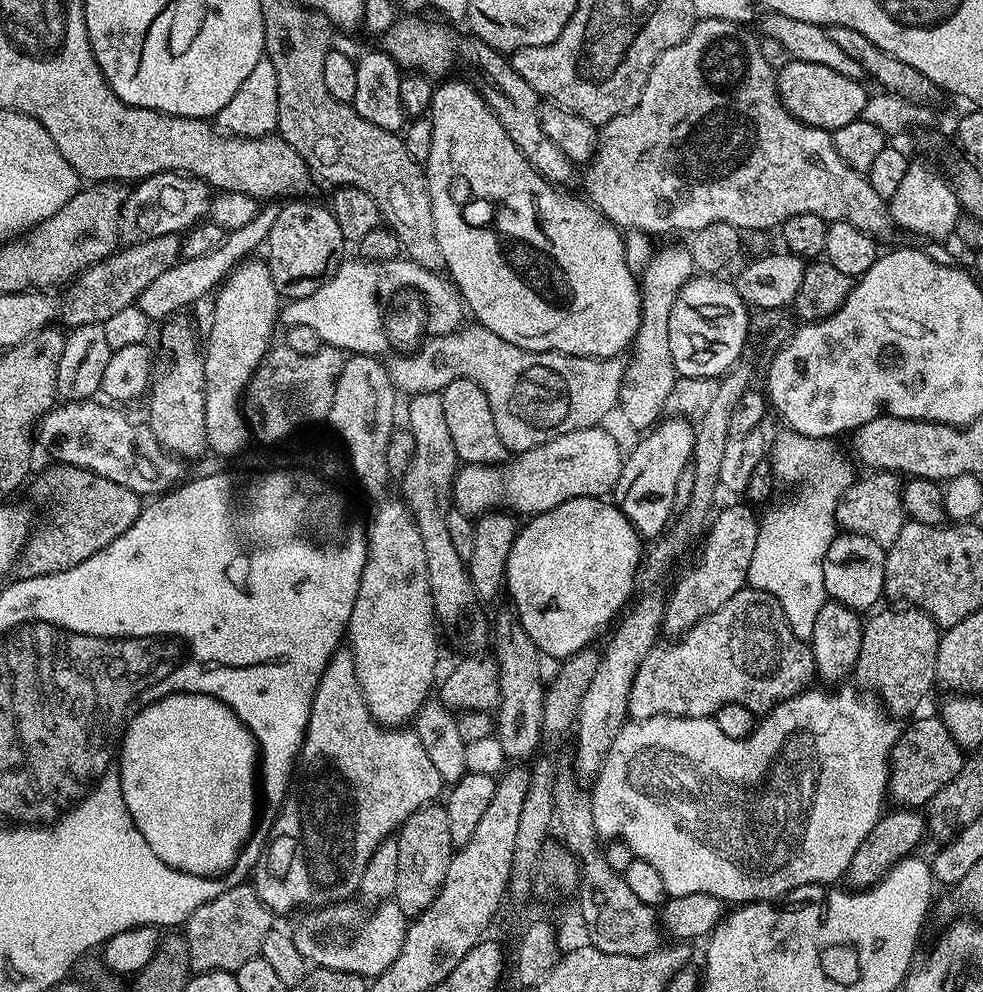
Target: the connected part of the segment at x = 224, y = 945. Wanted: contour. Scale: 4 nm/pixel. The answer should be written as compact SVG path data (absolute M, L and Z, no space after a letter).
M248 882L236 884L230 890L218 894L218 898L198 906L198 910L188 915L189 925L197 924L200 928L213 928L213 932L200 932L197 936L192 932L183 933L184 941L189 946L195 945L195 940L200 943L188 953L189 965L196 972L236 973L243 964L260 956L262 938L266 938L266 934L273 931L272 920L274 920L273 913L269 912L262 898L258 898L255 887Z

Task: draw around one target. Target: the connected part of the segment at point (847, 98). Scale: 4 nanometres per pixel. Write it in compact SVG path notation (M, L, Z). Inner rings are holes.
M796 59L779 69L776 78L780 101L784 103L789 114L801 120L803 124L824 128L830 133L837 132L842 126L863 117L870 97L870 92L867 92L864 86L861 81L846 78L846 74L838 74L827 66Z

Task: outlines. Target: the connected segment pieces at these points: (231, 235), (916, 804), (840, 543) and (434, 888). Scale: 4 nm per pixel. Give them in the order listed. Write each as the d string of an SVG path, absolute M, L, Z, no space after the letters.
M264 202L259 205L254 218L247 222L241 229L229 231L218 250L210 250L210 254L201 254L198 258L189 260L181 259L168 270L163 271L160 280L164 285L164 316L175 317L183 308L196 304L204 295L215 293L220 285L232 275L234 269L245 263L251 254L265 247L271 227L277 221L281 205L276 202Z
M932 714L925 720L916 720L900 733L898 747L894 752L894 771L890 776L890 796L900 806L913 810L927 805L962 770L966 759L965 749L958 746L948 727L939 715Z
M839 533L827 547L826 556L823 559L825 595L833 601L844 604L857 614L864 614L875 609L881 603L880 596L885 595L885 555L886 548L868 537Z
M433 802L419 808L400 825L398 835L398 886L394 897L395 904L407 918L423 914L442 890L446 870L454 855L454 845L450 838L450 818L443 803Z

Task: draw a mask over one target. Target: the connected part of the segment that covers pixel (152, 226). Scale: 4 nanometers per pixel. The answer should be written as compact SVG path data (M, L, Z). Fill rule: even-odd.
M163 172L146 177L124 197L120 211L120 239L125 245L141 243L160 235L181 235L201 223L212 204L213 189L187 174Z

